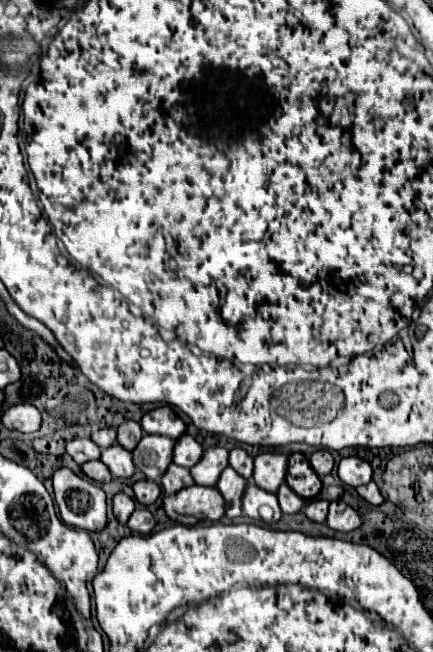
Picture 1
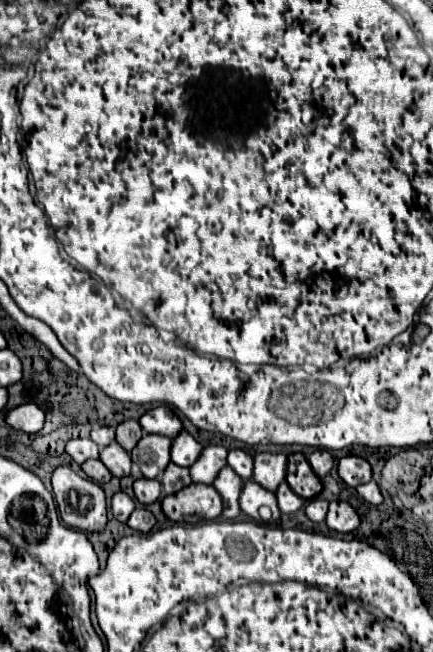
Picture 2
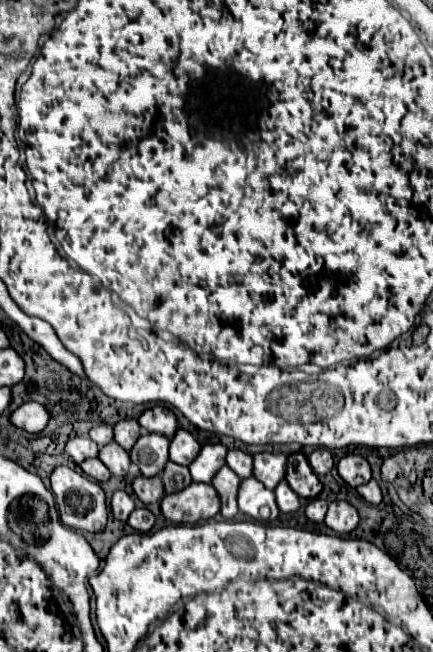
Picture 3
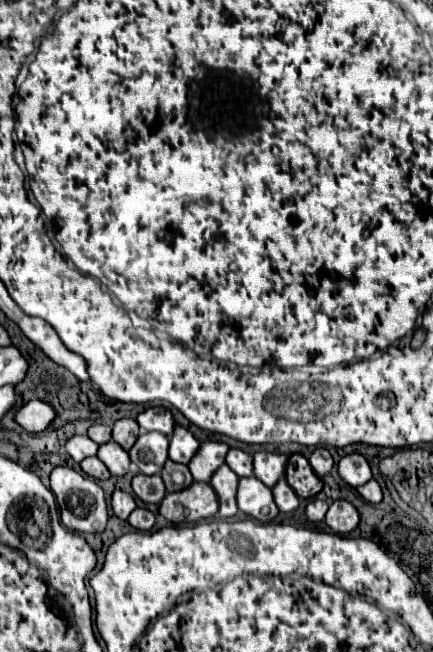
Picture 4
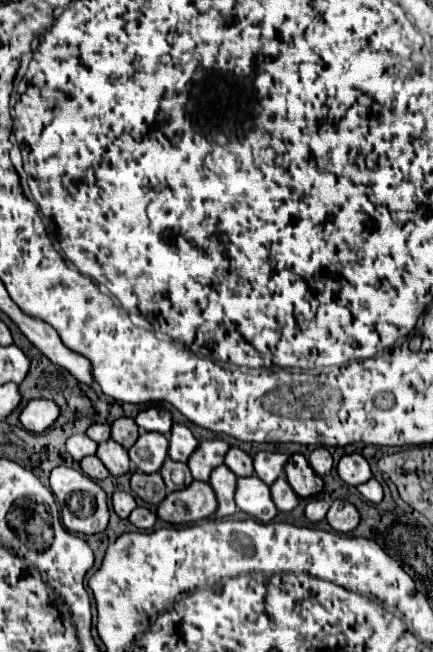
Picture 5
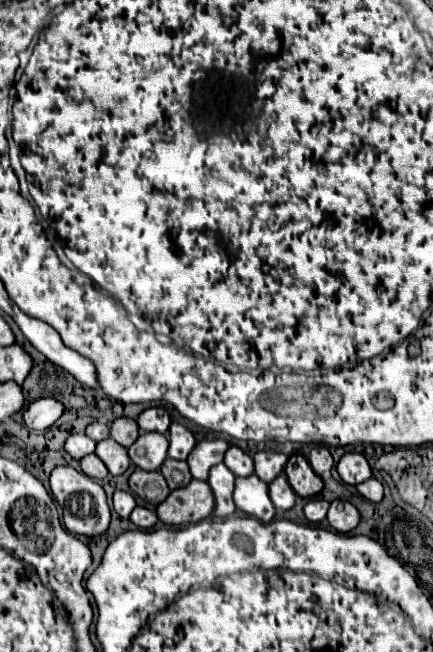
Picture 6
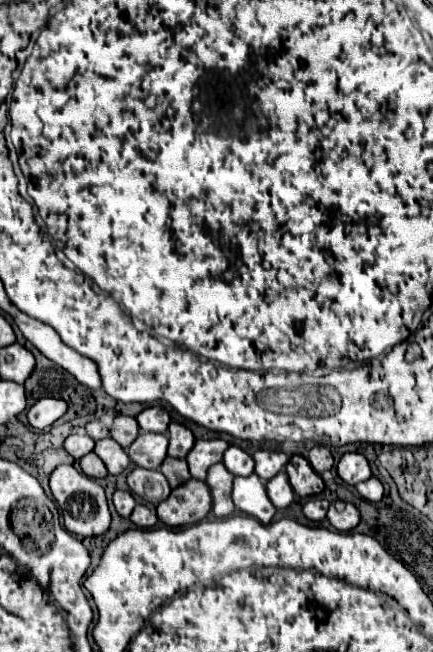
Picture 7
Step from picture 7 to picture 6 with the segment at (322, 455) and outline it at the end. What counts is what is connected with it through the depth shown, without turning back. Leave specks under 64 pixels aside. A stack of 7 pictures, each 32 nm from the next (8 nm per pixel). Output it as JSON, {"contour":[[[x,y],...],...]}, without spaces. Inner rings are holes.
{"contour":[[[314,446],[310,456],[308,456],[308,462],[310,462],[310,466],[314,468],[316,474],[322,474],[322,472],[326,472],[326,470],[330,470],[334,466],[332,454],[324,446]]]}

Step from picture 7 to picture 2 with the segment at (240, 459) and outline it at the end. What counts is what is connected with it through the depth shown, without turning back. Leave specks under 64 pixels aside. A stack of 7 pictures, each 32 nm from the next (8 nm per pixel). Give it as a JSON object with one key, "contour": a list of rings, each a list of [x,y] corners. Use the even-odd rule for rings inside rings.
{"contour":[[[230,450],[228,452],[228,466],[242,476],[244,480],[252,478],[252,456],[246,454],[244,450]]]}

